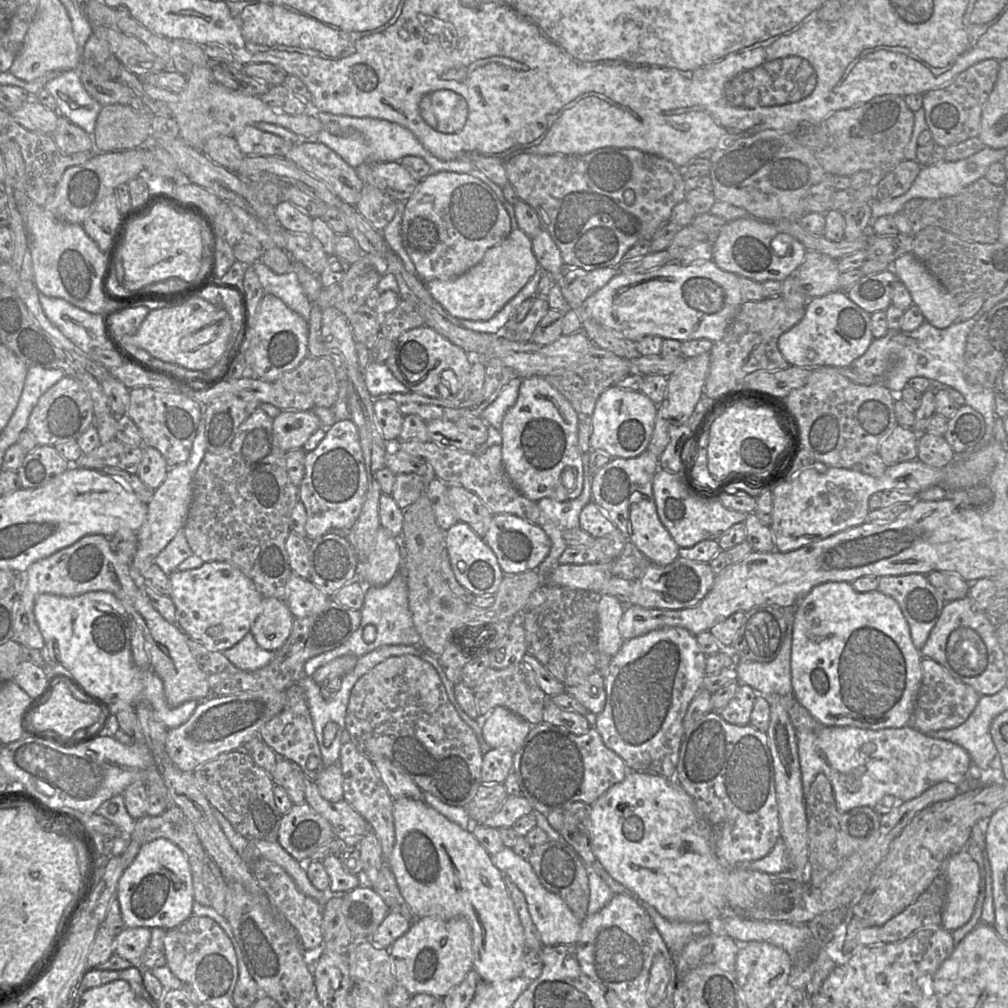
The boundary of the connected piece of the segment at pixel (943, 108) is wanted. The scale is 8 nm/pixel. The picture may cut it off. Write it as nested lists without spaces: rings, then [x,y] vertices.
[[[995,59],[980,61],[961,72],[949,84],[923,94],[922,108],[927,129],[936,144],[947,148],[978,137],[982,110],[997,80],[999,63]]]

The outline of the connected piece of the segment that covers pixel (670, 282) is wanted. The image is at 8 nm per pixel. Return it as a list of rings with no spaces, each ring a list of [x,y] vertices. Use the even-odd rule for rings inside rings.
[[[704,261],[701,263],[693,263],[689,265],[667,264],[660,268],[644,273],[618,274],[614,276],[604,287],[594,291],[582,303],[582,308],[599,324],[613,331],[617,335],[633,342],[645,336],[658,336],[663,339],[673,339],[680,342],[696,339],[708,339],[716,343],[723,338],[724,334],[736,318],[738,312],[741,309],[741,306],[744,303],[745,301],[742,295],[742,277],[734,273],[722,270],[713,261]]]

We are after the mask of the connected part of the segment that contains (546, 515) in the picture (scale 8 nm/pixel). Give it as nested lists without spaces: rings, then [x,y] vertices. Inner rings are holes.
[[[586,466],[586,479],[584,488],[578,497],[559,502],[551,498],[543,498],[537,501],[541,515],[537,520],[537,526],[541,527],[551,541],[551,548],[548,556],[536,570],[542,575],[548,574],[560,563],[558,558],[565,548],[572,547],[565,543],[563,533],[566,530],[579,528],[579,515],[588,503],[592,502],[591,478],[595,472],[589,474]]]

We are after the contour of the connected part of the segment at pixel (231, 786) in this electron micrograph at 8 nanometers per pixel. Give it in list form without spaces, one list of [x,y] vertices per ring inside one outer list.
[[[231,751],[206,762],[193,771],[196,783],[204,793],[213,809],[219,811],[233,828],[249,840],[277,842],[283,813],[279,812],[274,799],[275,784],[270,771],[258,766],[246,752]]]

